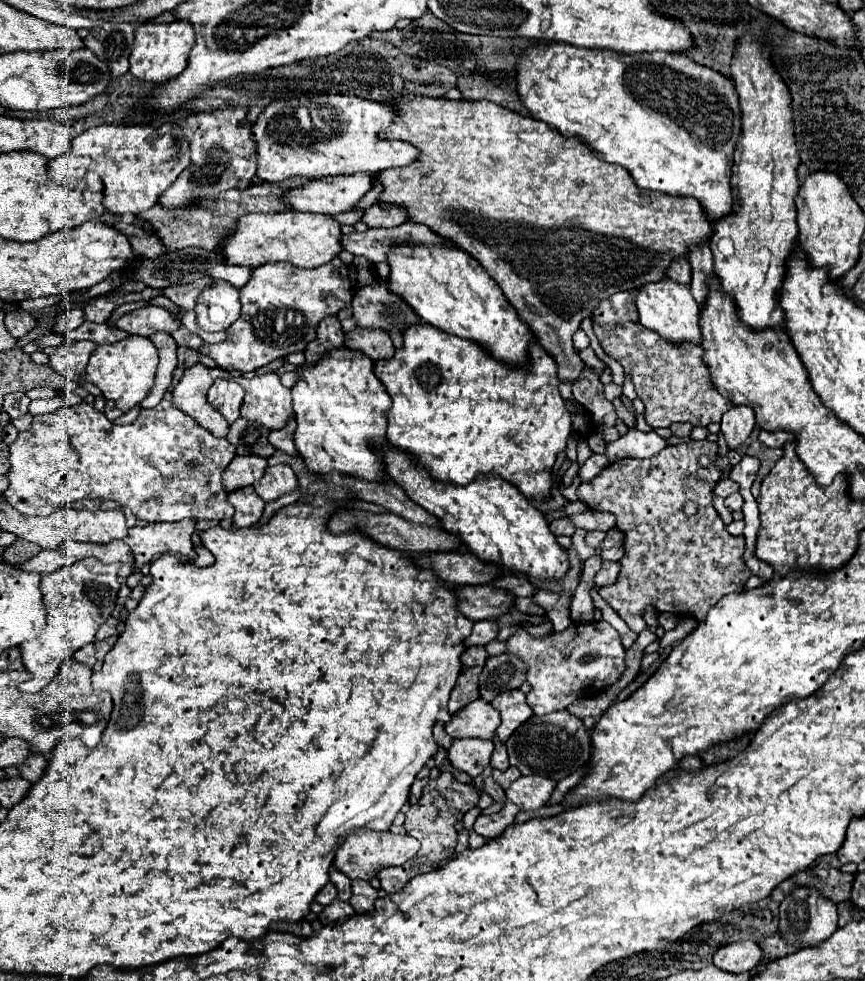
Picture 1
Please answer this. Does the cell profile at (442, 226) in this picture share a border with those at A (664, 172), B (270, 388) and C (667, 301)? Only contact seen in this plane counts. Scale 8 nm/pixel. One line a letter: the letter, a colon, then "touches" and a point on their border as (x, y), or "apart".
A: touches (624, 167)
B: apart
C: touches (651, 281)

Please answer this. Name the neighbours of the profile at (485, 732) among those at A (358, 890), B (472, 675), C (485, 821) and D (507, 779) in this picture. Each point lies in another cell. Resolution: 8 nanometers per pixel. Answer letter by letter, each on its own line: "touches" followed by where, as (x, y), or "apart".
A: apart
B: touches (465, 706)
C: apart
D: apart

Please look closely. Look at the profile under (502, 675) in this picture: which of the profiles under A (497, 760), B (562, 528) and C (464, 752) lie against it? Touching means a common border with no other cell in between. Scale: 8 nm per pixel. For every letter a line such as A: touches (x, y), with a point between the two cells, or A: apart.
A: apart
B: apart
C: apart

